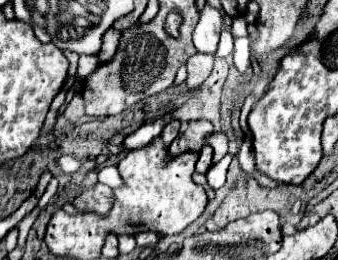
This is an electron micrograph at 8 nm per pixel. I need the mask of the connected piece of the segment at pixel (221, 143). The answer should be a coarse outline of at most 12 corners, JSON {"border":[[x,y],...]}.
{"border":[[211,133],[205,141],[215,149],[213,163],[227,155],[227,135]]}

